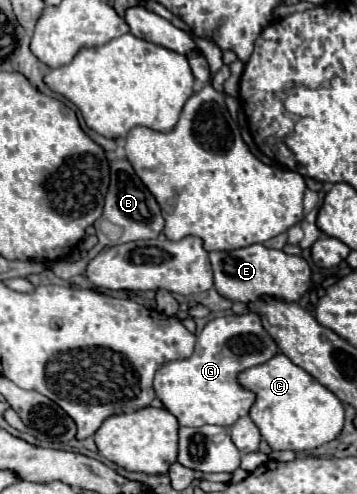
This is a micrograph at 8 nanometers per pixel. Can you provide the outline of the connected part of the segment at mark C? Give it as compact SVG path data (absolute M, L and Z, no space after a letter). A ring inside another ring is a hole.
M275 354L275 358L243 370L237 380L243 388L255 394L255 404L249 410L249 418L255 422L255 426L259 426L261 438L271 446L273 452L313 450L341 434L341 400L303 368L295 366L285 354Z

